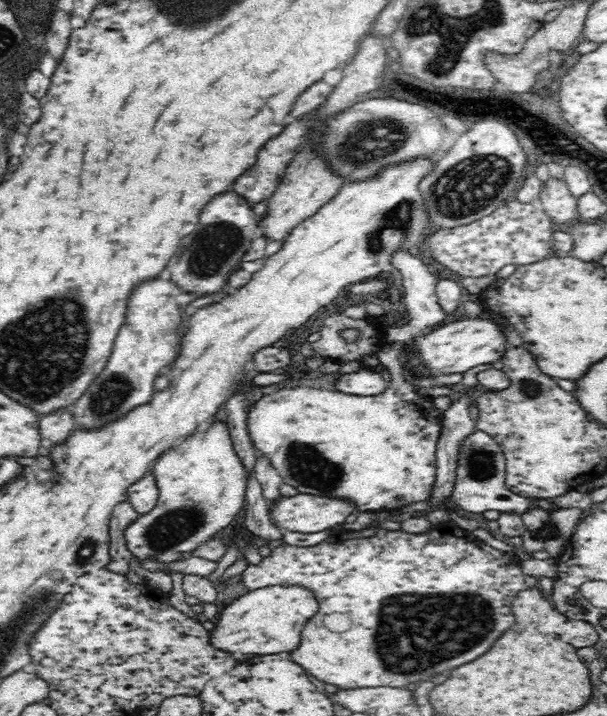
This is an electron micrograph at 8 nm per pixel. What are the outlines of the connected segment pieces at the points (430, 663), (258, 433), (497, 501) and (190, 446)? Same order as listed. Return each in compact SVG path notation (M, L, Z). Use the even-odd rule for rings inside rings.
M452 522L435 525L422 534L402 529L386 532L374 526L359 531L331 532L316 546L294 546L283 542L271 551L270 556L262 558L260 564L248 564L242 576L244 585L250 589L302 586L314 594L318 612L306 622L302 644L292 652L292 658L318 680L330 682L340 689L409 688L422 680L438 680L451 669L472 662L514 624L512 601L519 590L527 587L526 576L515 558L478 540ZM446 556L456 558L456 564L452 562L450 568L436 574L434 568L444 564ZM340 614L348 618L348 624L342 630L338 622Z
M397 341L388 343L388 346L383 351L378 352L378 357L383 357L382 364L389 370L390 381L386 385L386 390L378 396L356 396L356 394L346 394L342 391L328 392L326 389L300 386L294 388L282 388L273 394L264 395L258 402L252 406L252 410L248 412L247 426L250 432L255 449L260 454L264 454L269 460L270 464L274 464L280 472L280 476L284 478L284 482L298 493L308 494L311 496L322 498L337 498L338 500L345 500L349 502L356 510L356 513L364 511L381 511L386 509L388 511L400 508L409 502L419 501L425 499L432 494L432 486L436 480L436 456L437 443L443 428L444 410L441 410L434 403L434 398L428 395L416 392L416 387L406 381L404 378L404 365L398 360L396 354L404 354L404 348L398 344Z
M477 430L470 434L464 440L460 450L458 468L456 468L457 480L451 496L454 504L460 510L472 512L472 514L484 514L488 510L522 514L532 505L542 507L548 512L554 510L553 504L549 504L547 499L531 500L509 490L505 484L505 466L505 453L488 434Z
M220 420L211 421L205 432L198 430L190 433L180 440L175 448L165 451L149 469L158 487L156 506L148 514L139 516L136 522L130 524L125 534L126 545L139 557L140 563L144 558L156 558L167 564L176 562L194 551L197 546L210 540L216 532L230 526L234 518L240 514L239 510L242 510L246 500L250 471L246 469L244 461L240 459L234 447L229 424Z

